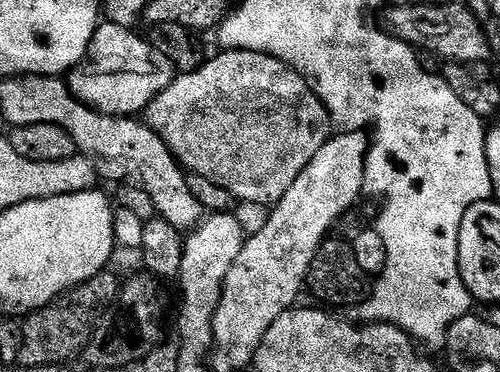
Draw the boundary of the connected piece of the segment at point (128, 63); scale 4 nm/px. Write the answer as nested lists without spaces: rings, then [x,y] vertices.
[[[108,21],[102,22],[97,31],[91,37],[89,48],[85,56],[80,59],[68,72],[67,86],[71,94],[77,98],[80,103],[93,108],[94,111],[100,111],[102,115],[116,115],[118,117],[133,117],[145,106],[152,104],[157,95],[164,87],[169,86],[175,78],[175,68],[167,57],[163,57],[157,50],[150,45],[148,38],[136,35],[136,30],[120,27]]]

